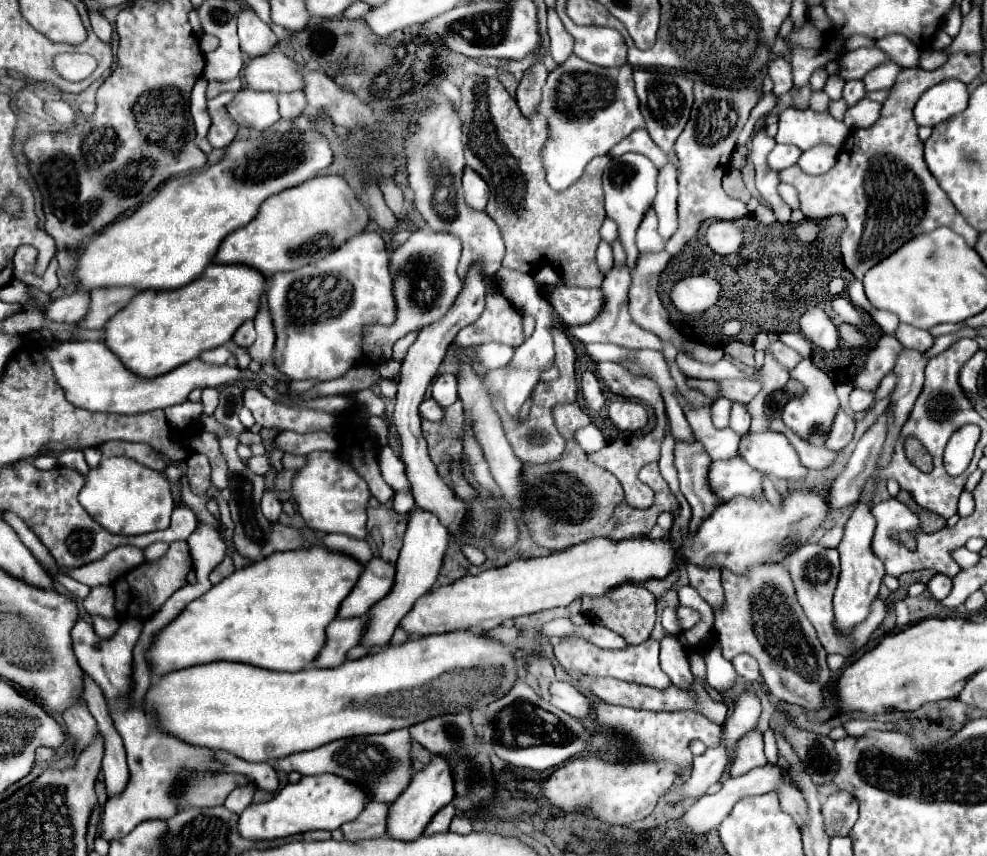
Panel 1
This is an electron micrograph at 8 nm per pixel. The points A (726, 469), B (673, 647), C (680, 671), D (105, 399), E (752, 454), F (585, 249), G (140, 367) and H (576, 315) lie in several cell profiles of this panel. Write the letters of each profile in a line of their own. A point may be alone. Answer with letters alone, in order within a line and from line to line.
A
B C
D
E
F
G
H

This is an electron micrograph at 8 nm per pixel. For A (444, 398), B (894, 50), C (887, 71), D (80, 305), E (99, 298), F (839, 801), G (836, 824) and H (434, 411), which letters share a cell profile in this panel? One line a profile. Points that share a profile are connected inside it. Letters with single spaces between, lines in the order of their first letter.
A
B
C
D
E
F G
H

